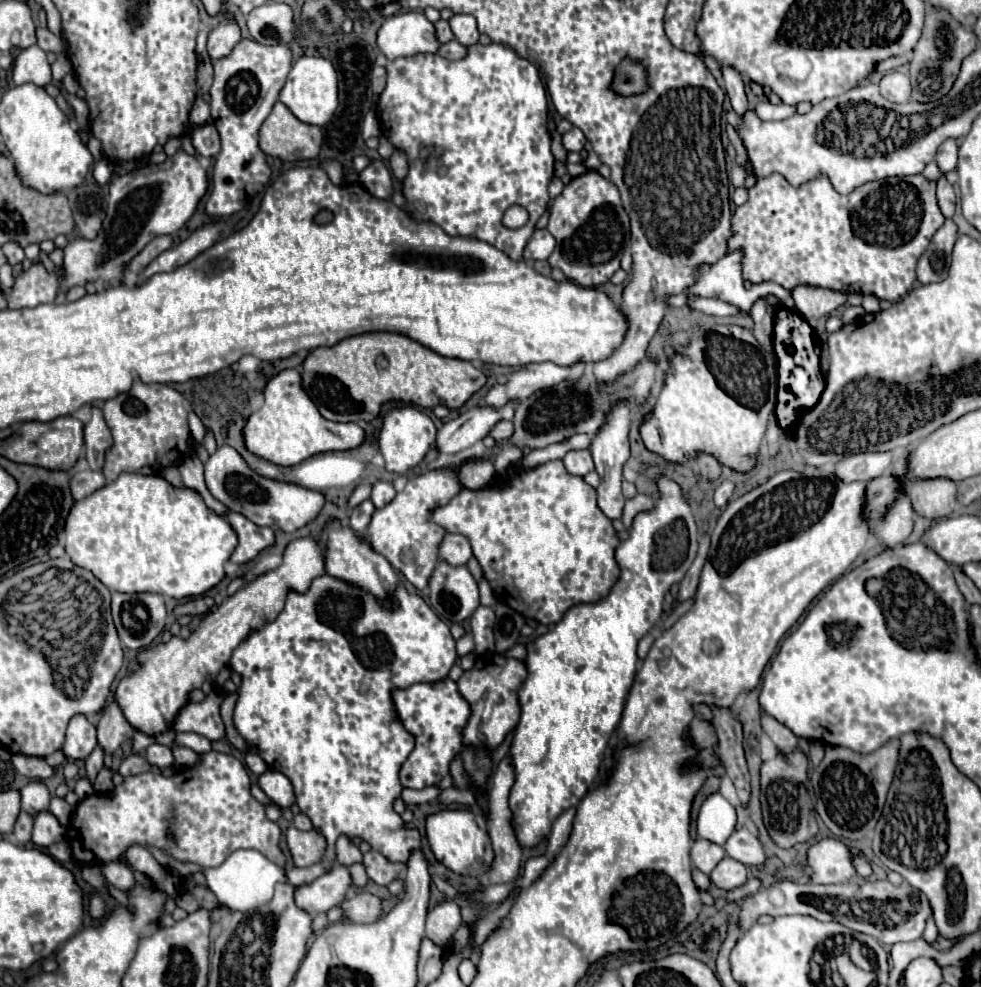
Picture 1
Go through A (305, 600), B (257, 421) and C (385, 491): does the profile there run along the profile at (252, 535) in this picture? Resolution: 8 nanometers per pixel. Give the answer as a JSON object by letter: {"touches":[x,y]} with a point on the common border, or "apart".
{"A":"apart","B":"apart","C":"apart"}

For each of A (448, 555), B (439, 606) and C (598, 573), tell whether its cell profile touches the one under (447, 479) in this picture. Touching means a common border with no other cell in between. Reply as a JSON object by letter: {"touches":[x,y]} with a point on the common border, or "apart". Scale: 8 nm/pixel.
{"A":{"touches":[437,545]},"B":{"touches":[431,576]},"C":{"touches":[439,505]}}

